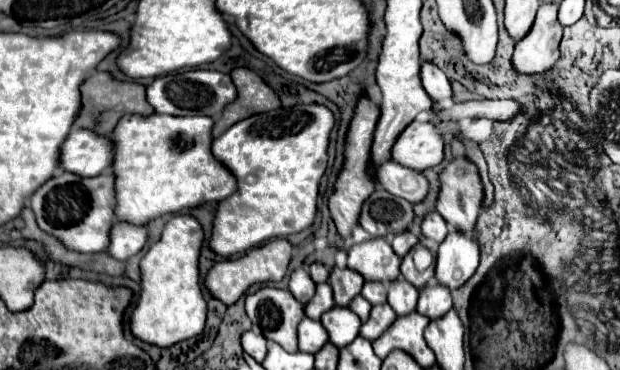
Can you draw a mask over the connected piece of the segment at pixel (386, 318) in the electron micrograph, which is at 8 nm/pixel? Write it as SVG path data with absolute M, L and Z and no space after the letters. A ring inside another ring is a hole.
M385 304L373 306L369 320L365 324L361 324L361 328L359 328L359 336L367 338L367 340L379 338L387 330L387 326L393 322L393 318L397 318L397 316L393 314L393 310L389 310L389 306L385 306Z

